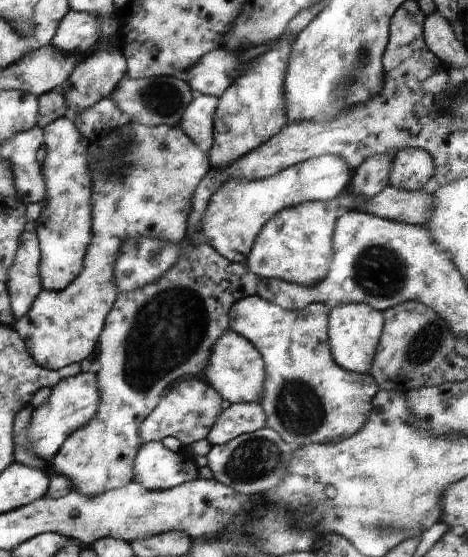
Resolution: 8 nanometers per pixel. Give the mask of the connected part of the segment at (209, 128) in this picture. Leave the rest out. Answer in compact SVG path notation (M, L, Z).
M197 94L194 101L187 106L179 124L186 135L206 154L214 147L214 115L217 107L217 97Z

